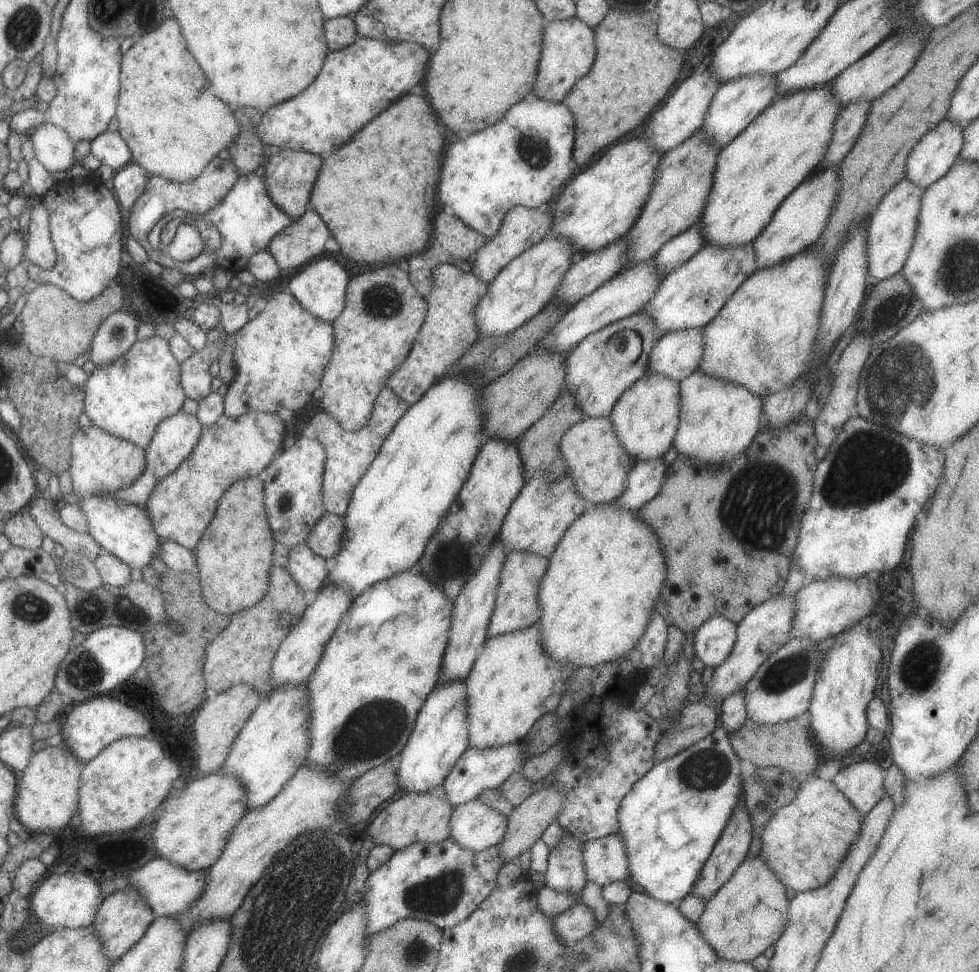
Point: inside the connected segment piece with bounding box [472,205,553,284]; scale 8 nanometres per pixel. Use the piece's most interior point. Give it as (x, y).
(522, 227)

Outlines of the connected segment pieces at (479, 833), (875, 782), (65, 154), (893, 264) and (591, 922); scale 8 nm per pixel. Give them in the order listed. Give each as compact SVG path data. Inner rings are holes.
M479 798L472 799L453 808L450 838L465 849L481 851L503 841L508 819Z
M868 758L854 759L847 762L847 765L839 770L832 781L846 795L846 798L855 806L855 809L864 816L887 794L884 788L885 771L876 762L870 762Z
M52 123L37 126L28 136L32 141L35 158L53 175L62 176L76 163L75 142L66 129Z
M904 177L870 212L867 263L871 283L884 280L902 270L915 241L924 191Z
M578 903L554 917L555 931L566 945L593 935L597 924L594 912L584 903Z

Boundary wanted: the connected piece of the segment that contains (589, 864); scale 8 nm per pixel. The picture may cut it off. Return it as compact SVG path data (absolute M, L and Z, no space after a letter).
M620 832L585 843L587 880L601 887L631 876L627 850Z

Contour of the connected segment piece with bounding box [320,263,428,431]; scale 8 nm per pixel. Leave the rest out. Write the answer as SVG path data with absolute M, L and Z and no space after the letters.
M397 263L373 269L349 280L344 310L332 323L335 330L333 355L321 380L324 396L320 401L323 408L334 415L340 426L347 431L357 431L368 424L379 392L387 386L390 375L410 354L416 335L427 317L427 300L418 294L410 282L408 272L400 269Z

